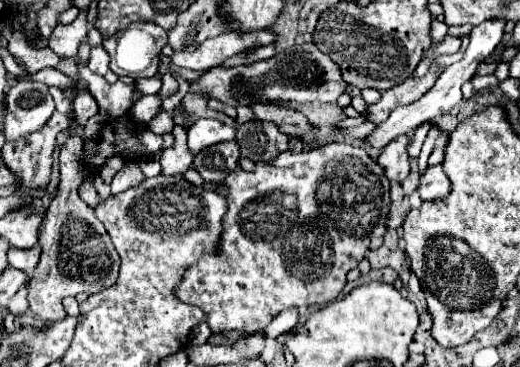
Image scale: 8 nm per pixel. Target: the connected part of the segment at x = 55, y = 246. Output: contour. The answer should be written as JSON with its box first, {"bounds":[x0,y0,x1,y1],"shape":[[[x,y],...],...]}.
{"bounds":[28,133,120,323],"shape":[[[76,133],[68,135],[66,145],[60,151],[60,183],[50,201],[50,211],[40,227],[40,245],[42,257],[34,275],[28,283],[28,303],[32,313],[44,323],[62,321],[66,317],[62,299],[78,293],[98,293],[106,287],[112,287],[118,279],[120,257],[104,231],[102,223],[94,219],[94,211],[78,197],[78,185],[84,181],[82,175],[82,145],[84,139]]]}

